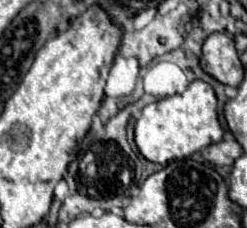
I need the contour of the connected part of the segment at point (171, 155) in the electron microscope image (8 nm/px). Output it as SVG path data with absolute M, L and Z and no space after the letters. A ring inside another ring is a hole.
M193 80L183 94L161 98L147 104L141 110L141 118L135 122L135 144L139 152L155 164L167 164L183 160L211 144L221 142L223 128L217 118L217 98L207 82Z

